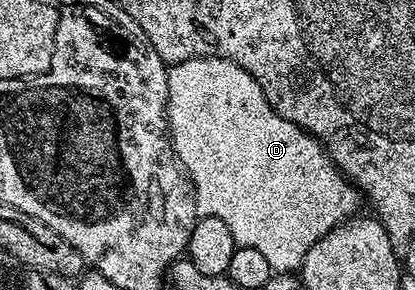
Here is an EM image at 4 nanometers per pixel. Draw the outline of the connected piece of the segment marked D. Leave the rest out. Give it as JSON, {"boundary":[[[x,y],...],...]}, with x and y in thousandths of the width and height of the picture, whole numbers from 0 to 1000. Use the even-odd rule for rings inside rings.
{"boundary":[[[518,186],[470,193],[443,207],[436,221],[417,221],[405,234],[405,452],[414,472],[414,521],[424,528],[424,548],[434,576],[453,597],[463,628],[463,655],[472,666],[472,728],[482,745],[513,745],[535,752],[554,807],[564,807],[564,834],[581,855],[624,862],[651,903],[658,938],[704,938],[720,928],[725,897],[733,893],[737,862],[757,848],[766,821],[776,821],[798,786],[827,772],[831,759],[860,741],[858,717],[872,703],[872,676],[855,634],[846,631],[836,607],[812,579],[810,562],[790,541],[781,521],[781,500],[749,469],[745,455],[730,455],[716,428],[680,407],[655,372],[655,355],[641,338],[631,297],[610,269],[593,238],[559,207],[542,207],[540,197]]]}

